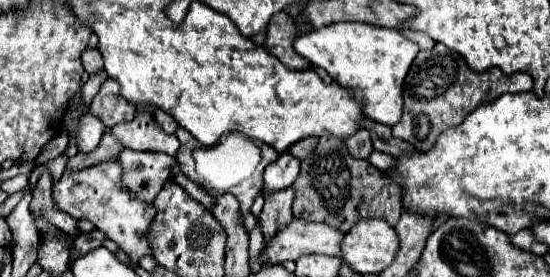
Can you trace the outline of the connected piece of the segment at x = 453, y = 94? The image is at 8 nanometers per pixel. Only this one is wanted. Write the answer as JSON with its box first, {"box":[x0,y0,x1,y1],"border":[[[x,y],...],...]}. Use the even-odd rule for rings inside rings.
{"box":[393,44,533,150],"border":[[[435,44],[433,50],[421,50],[405,78],[405,106],[401,120],[393,126],[393,136],[413,144],[417,150],[429,150],[437,136],[449,126],[457,126],[463,118],[485,102],[495,100],[505,92],[529,92],[533,78],[525,72],[505,76],[499,68],[475,72],[467,62],[443,44]]]}

